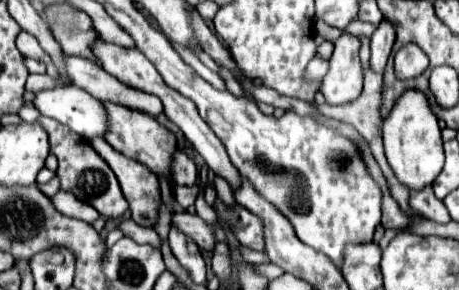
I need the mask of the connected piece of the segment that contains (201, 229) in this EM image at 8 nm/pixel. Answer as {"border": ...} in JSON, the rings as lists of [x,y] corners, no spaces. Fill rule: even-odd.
{"border":[[[175,213],[173,223],[189,235],[193,241],[197,241],[201,251],[213,251],[215,247],[215,233],[213,229],[199,217],[199,215],[189,215],[189,213]]]}

